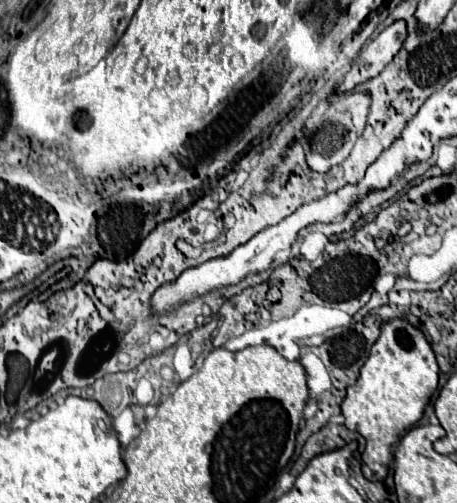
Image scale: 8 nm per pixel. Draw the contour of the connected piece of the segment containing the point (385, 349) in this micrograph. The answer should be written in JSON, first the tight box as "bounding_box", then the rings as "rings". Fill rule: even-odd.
{"bounding_box":[342,318,438,482],"rings":[[[402,318],[386,322],[366,364],[360,370],[358,382],[348,388],[348,394],[342,402],[346,428],[356,428],[356,432],[366,440],[366,450],[362,454],[362,472],[366,480],[376,482],[386,478],[394,444],[400,440],[402,432],[422,418],[424,408],[436,388],[438,364],[424,334]]]}

